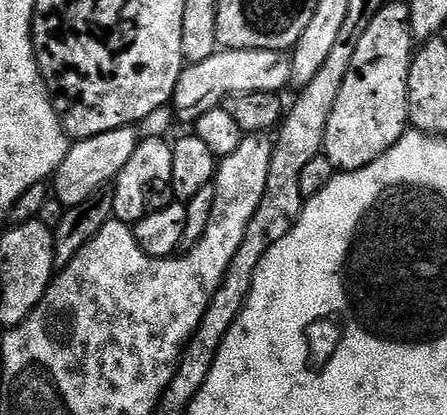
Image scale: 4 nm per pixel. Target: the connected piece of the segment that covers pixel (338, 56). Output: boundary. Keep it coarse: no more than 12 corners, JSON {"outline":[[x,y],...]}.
{"outline":[[356,39],[332,46],[285,109],[264,198],[210,298],[246,305],[256,266],[300,218]]}

